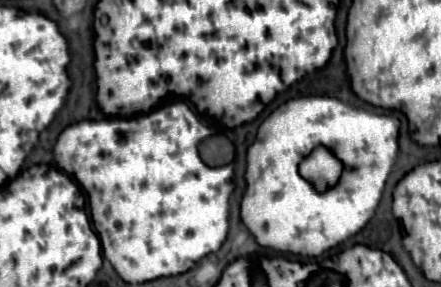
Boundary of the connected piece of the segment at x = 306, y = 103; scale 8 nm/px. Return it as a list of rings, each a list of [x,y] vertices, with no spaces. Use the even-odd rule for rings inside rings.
[[[303,96],[281,104],[257,130],[255,142],[247,150],[247,190],[241,200],[241,220],[261,246],[291,252],[301,256],[319,256],[325,250],[355,236],[375,214],[387,176],[395,164],[399,150],[399,120],[395,116],[367,112],[339,98],[329,96]],[[315,148],[329,148],[343,164],[345,170],[339,182],[323,194],[317,194],[313,186],[297,172],[299,162]]]

